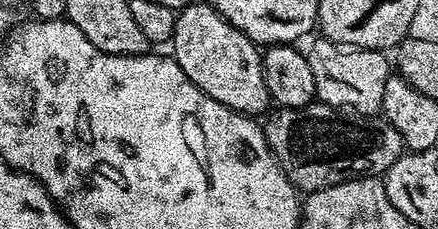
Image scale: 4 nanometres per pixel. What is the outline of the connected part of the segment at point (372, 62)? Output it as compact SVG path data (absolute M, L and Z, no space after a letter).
M319 39L309 49L316 98L324 105L332 105L334 109L350 111L355 115L378 114L383 108L385 83L389 76L387 61L383 57L386 56L377 49L353 49Z

